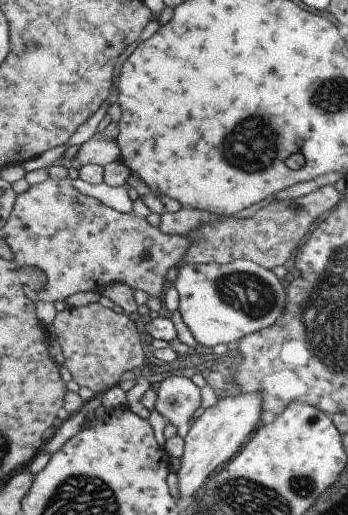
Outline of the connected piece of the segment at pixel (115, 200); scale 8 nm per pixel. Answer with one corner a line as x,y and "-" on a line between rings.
77,179
73,183
81,193
89,195
89,197
95,197
99,199
101,203
125,213
125,215
133,215
133,199
129,195
129,187
109,187
107,183
103,185
91,185
91,183
85,183
85,179

